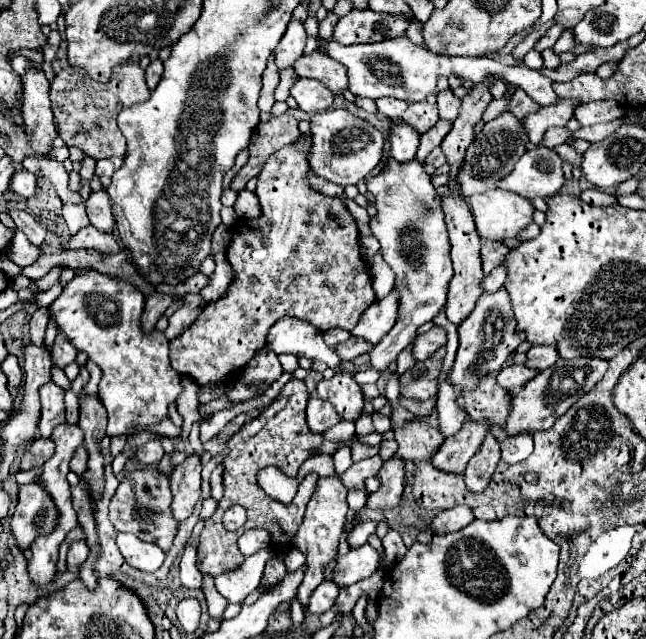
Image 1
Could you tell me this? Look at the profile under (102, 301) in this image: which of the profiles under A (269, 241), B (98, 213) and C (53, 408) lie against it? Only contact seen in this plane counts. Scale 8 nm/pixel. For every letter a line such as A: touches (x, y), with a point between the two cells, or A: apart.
A: touches (170, 362)
B: apart
C: apart

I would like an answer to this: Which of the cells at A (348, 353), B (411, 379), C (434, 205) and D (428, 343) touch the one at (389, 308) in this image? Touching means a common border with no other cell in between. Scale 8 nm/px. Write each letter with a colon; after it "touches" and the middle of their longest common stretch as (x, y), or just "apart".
A: touches (362, 338)
B: apart
C: touches (396, 318)
D: apart

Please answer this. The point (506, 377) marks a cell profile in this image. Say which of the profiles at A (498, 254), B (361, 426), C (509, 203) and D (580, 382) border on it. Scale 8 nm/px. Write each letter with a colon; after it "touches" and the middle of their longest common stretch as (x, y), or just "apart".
A: apart
B: apart
C: apart
D: touches (524, 384)

